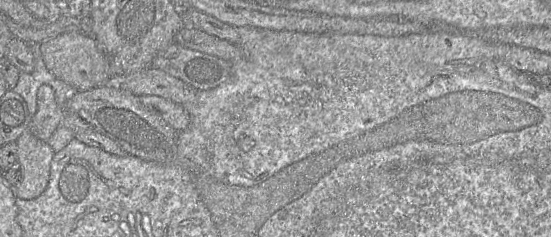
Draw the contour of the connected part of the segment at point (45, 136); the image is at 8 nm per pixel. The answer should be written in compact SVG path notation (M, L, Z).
M43 85L37 91L37 111L31 118L29 131L42 141L48 141L60 126L70 128L75 134L93 127L67 107L61 107L55 100L50 86Z

